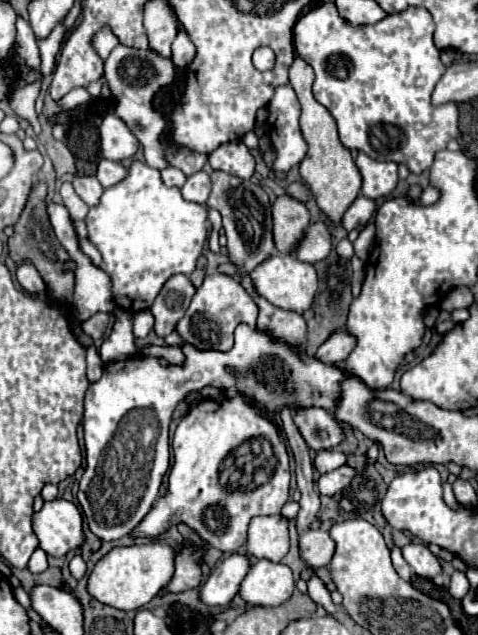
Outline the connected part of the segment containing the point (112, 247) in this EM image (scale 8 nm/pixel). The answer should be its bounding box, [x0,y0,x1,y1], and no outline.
[84,159,206,313]

